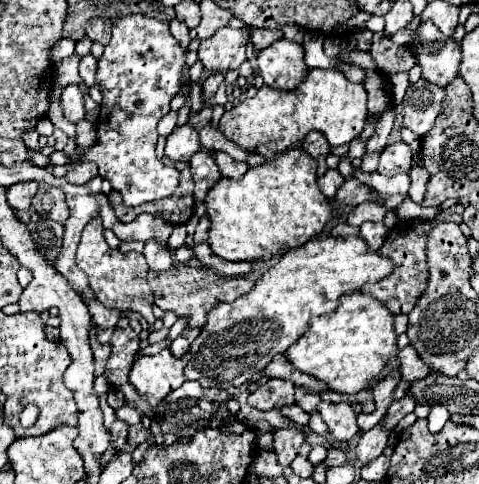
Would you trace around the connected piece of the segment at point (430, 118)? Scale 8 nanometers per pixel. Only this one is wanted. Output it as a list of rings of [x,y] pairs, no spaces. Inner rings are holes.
[[[426,80],[410,84],[402,102],[404,126],[416,132],[418,136],[424,136],[434,126],[444,96],[444,88],[430,84]]]

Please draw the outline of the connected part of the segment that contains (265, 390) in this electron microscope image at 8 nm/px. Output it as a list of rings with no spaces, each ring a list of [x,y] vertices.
[[[272,378],[248,396],[248,404],[258,410],[280,410],[294,404],[294,384],[288,380]]]

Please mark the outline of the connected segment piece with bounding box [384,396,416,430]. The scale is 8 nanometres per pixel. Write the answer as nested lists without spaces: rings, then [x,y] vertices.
[[[404,396],[402,400],[396,400],[396,402],[388,408],[388,412],[386,412],[386,416],[384,416],[384,420],[390,420],[390,430],[392,430],[406,414],[414,412],[414,408],[416,408],[416,400],[412,400],[410,396]]]

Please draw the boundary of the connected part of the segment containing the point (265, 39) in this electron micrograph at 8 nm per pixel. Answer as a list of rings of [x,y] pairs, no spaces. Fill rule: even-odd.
[[[254,28],[254,32],[252,32],[254,48],[268,48],[270,44],[274,44],[280,38],[282,38],[282,30],[280,28],[274,28],[274,30],[256,30]]]

